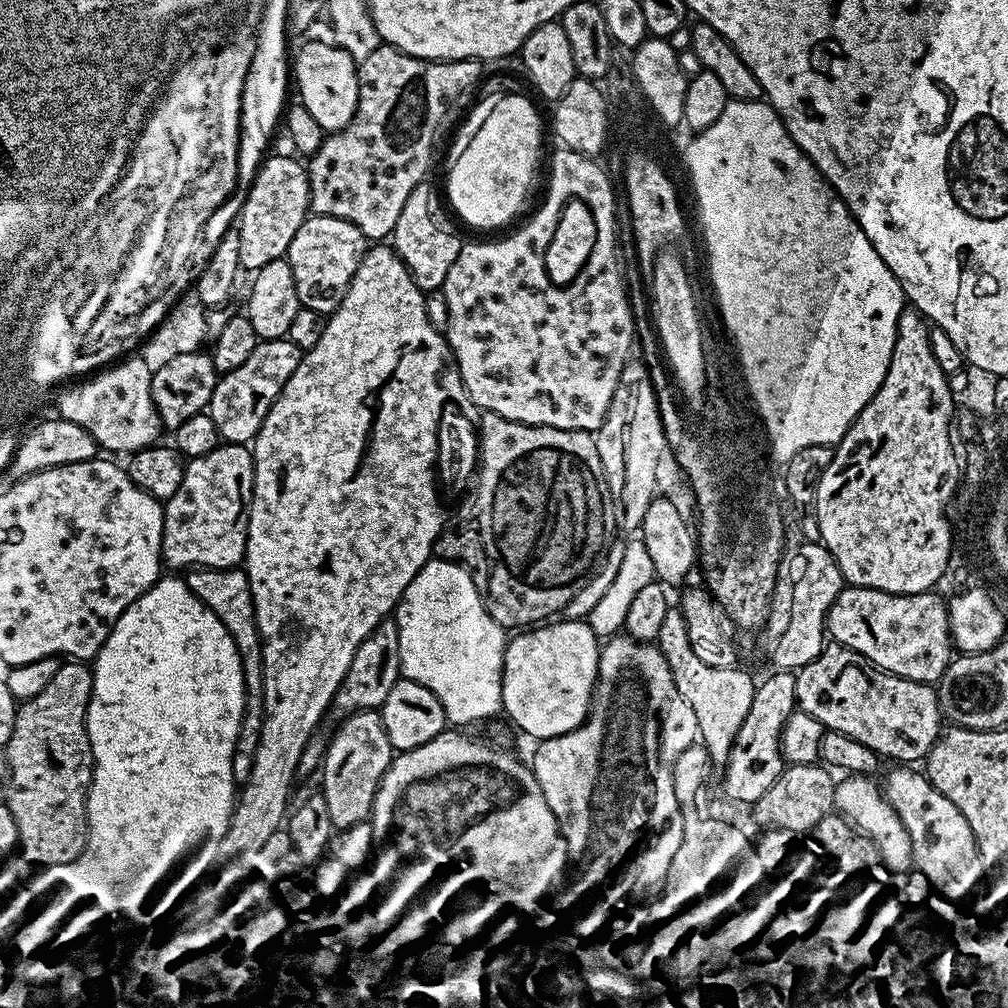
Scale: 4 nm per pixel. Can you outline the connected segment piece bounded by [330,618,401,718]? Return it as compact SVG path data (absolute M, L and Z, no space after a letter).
M389 618L383 620L358 646L350 662L350 670L346 670L340 689L332 698L331 711L336 711L337 717L343 718L351 712L379 709L380 705L386 702L386 694L390 694L399 679L398 626L395 619Z

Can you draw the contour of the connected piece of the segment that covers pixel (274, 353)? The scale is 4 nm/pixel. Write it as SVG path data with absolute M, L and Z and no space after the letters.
M287 338L260 340L254 354L250 354L238 370L230 370L217 379L206 411L214 426L218 426L221 441L245 446L255 441L270 406L278 398L282 386L286 386L290 374L294 374L301 355L301 348Z

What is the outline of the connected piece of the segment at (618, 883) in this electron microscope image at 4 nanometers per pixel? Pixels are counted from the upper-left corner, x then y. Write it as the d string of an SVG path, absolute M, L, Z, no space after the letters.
M612 634L603 641L600 657L598 658L598 674L596 675L596 689L592 692L592 707L588 709L588 716L583 724L572 732L555 736L549 740L541 740L535 746L536 753L530 759L530 767L536 776L538 786L558 822L560 832L568 847L568 863L570 865L570 884L583 899L583 903L596 904L600 912L609 906L631 906L640 908L640 924L644 920L655 920L657 924L666 922L676 912L676 904L668 897L668 879L673 879L676 867L676 855L682 846L684 837L685 813L681 811L678 798L674 794L674 778L672 777L672 761L677 760L687 747L695 745L698 740L698 729L694 710L686 702L686 698L678 690L672 677L670 666L666 658L660 653L655 643L633 640L627 634Z

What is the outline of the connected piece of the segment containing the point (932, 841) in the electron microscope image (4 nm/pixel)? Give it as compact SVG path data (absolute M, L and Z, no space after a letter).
M896 766L888 776L886 795L895 806L896 813L906 826L912 843L912 859L915 867L932 884L941 896L953 902L961 902L980 884L986 861L976 844L970 822L962 818L962 810L950 802L932 783L927 775L911 772L911 767Z

